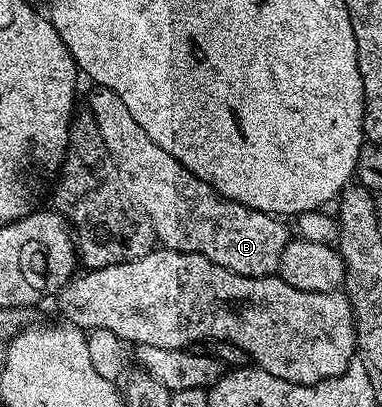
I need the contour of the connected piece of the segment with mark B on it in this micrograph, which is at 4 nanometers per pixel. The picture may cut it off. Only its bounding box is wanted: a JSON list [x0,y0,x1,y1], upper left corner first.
[89,87,289,276]

